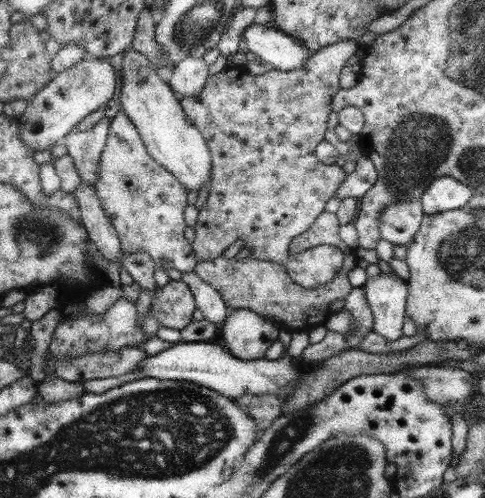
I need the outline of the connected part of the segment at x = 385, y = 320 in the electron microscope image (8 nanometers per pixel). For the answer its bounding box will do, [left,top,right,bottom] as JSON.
[360,272,409,341]

